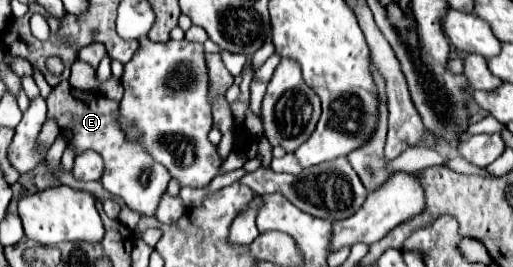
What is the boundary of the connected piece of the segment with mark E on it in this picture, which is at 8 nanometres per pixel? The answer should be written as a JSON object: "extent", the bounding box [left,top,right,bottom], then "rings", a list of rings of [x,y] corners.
{"extent":[47,81,169,217],"rings":[[[63,81],[57,87],[53,87],[53,93],[47,99],[47,109],[47,115],[57,119],[67,143],[75,147],[75,153],[93,149],[103,157],[105,169],[101,185],[109,193],[121,197],[127,203],[127,207],[139,213],[141,217],[155,217],[159,197],[163,197],[169,183],[169,173],[163,165],[155,163],[143,147],[125,141],[125,135],[115,119],[119,105],[107,97],[98,97],[94,92],[71,88],[67,81]]]}

